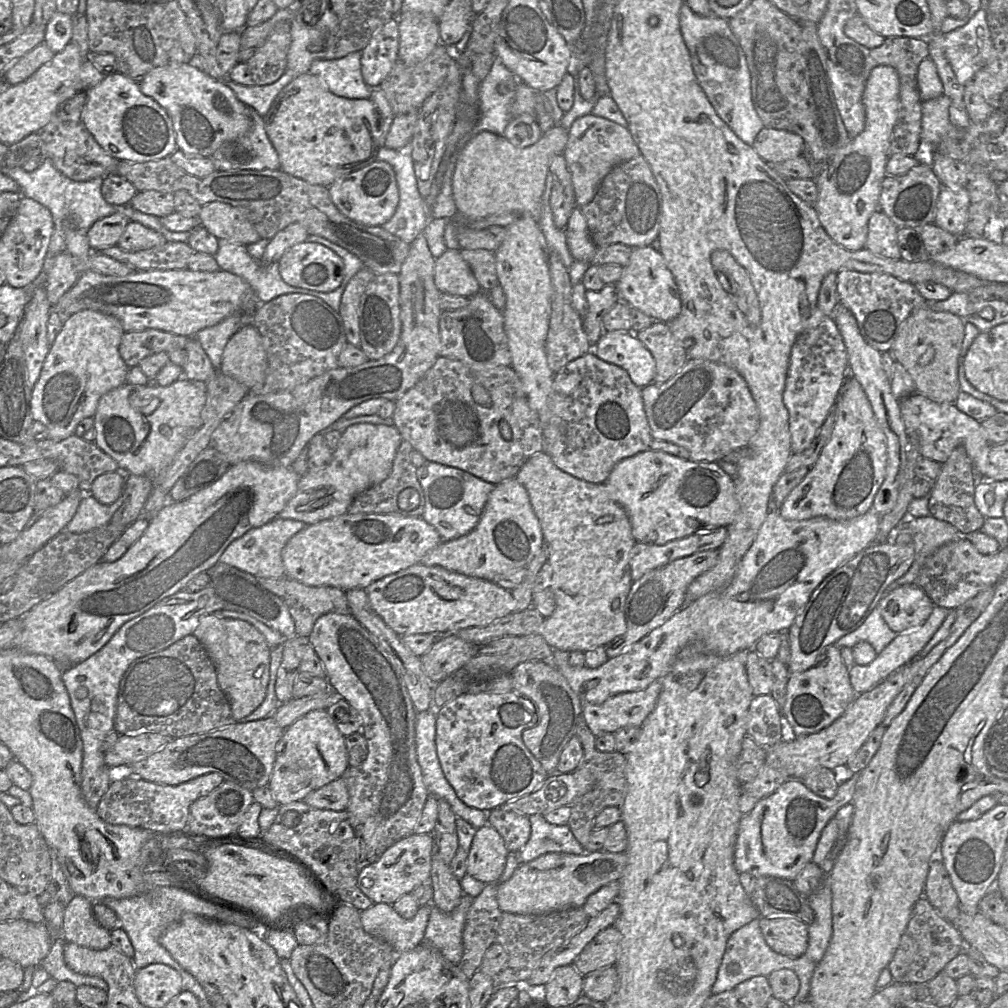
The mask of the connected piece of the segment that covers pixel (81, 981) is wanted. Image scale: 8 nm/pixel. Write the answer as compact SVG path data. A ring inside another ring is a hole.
M63 937L54 940L48 954L41 961L40 966L57 982L70 981L76 987L89 985L100 988L107 993L108 986L102 978L74 972L67 966L63 957L65 943L66 941Z

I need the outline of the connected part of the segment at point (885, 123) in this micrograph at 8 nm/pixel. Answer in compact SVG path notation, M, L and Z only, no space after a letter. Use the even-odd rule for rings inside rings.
M887 65L875 67L865 85L862 101L865 108L865 127L856 137L833 157L828 158L825 169L816 177L815 182L818 198L813 207L818 219L827 235L846 250L857 251L863 249L867 238L867 224L873 212L879 209L879 195L881 183L887 175L885 165L888 159L888 148L893 128L899 112L900 81L897 71Z

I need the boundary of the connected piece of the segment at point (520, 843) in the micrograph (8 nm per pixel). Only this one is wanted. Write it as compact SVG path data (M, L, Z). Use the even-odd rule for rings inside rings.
M492 809L487 813L487 824L499 833L510 853L517 854L530 838L529 817L517 812Z

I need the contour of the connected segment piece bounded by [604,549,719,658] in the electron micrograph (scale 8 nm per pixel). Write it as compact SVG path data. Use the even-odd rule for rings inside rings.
M706 550L645 573L633 581L624 605L626 631L604 646L608 658L614 658L626 648L638 642L652 630L664 624L672 615L686 605L688 586L701 574L713 568L719 560L718 550Z

